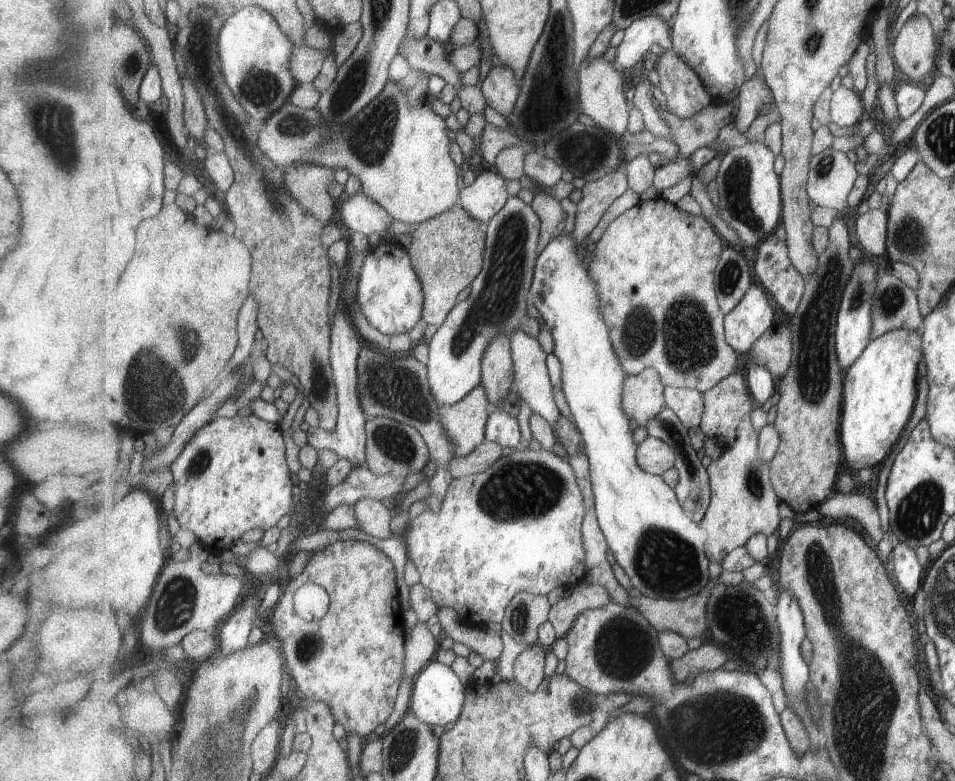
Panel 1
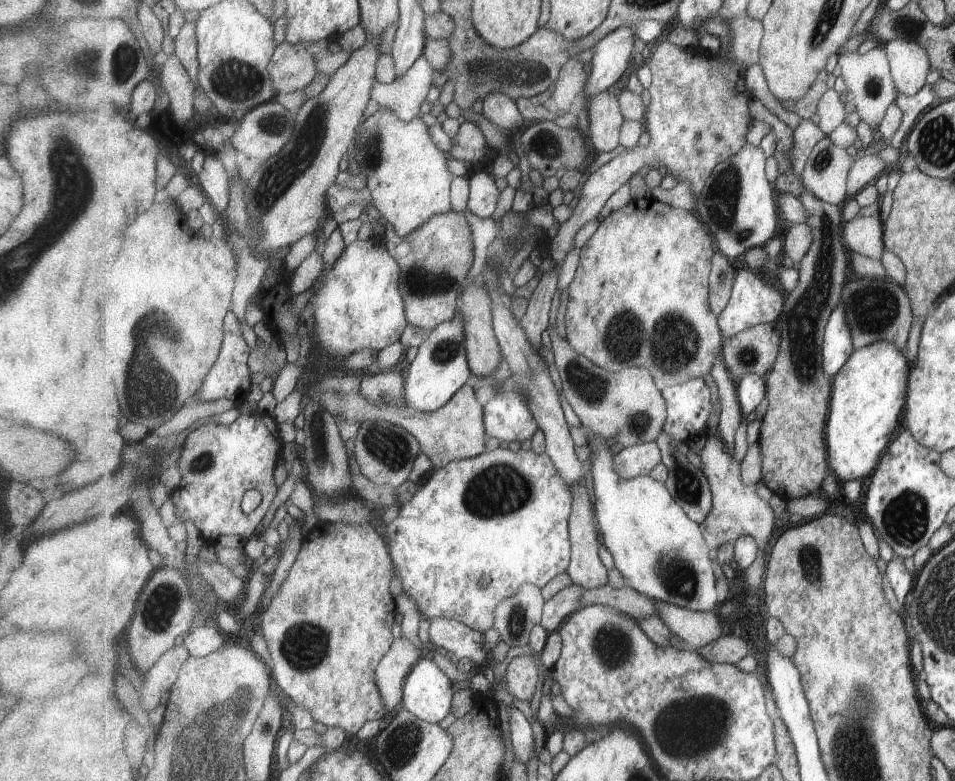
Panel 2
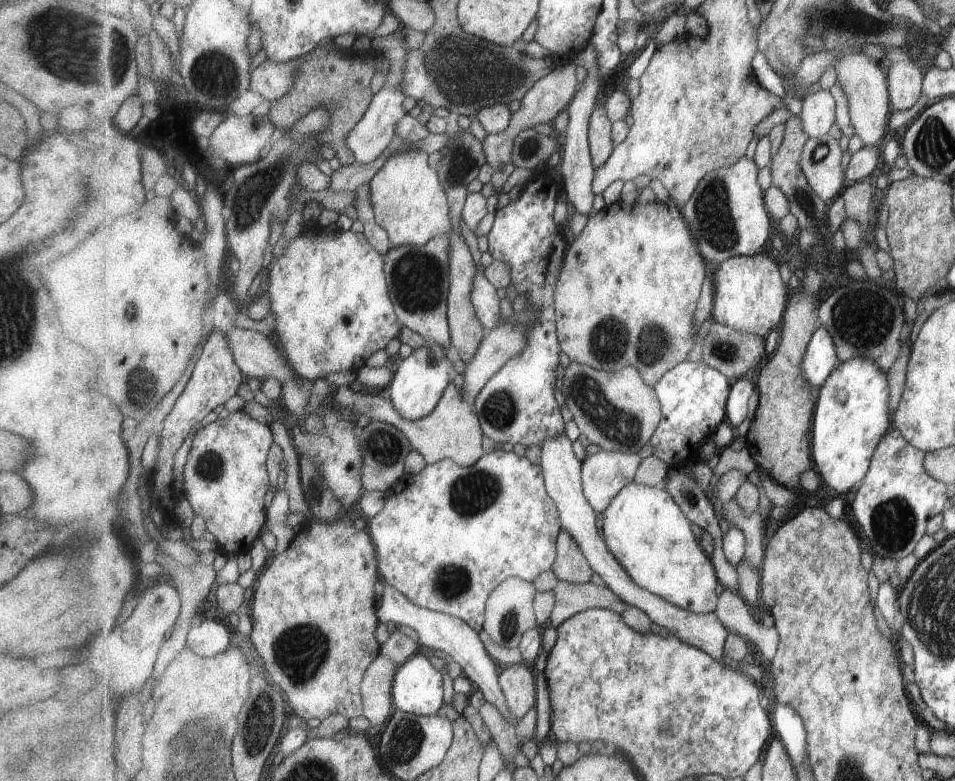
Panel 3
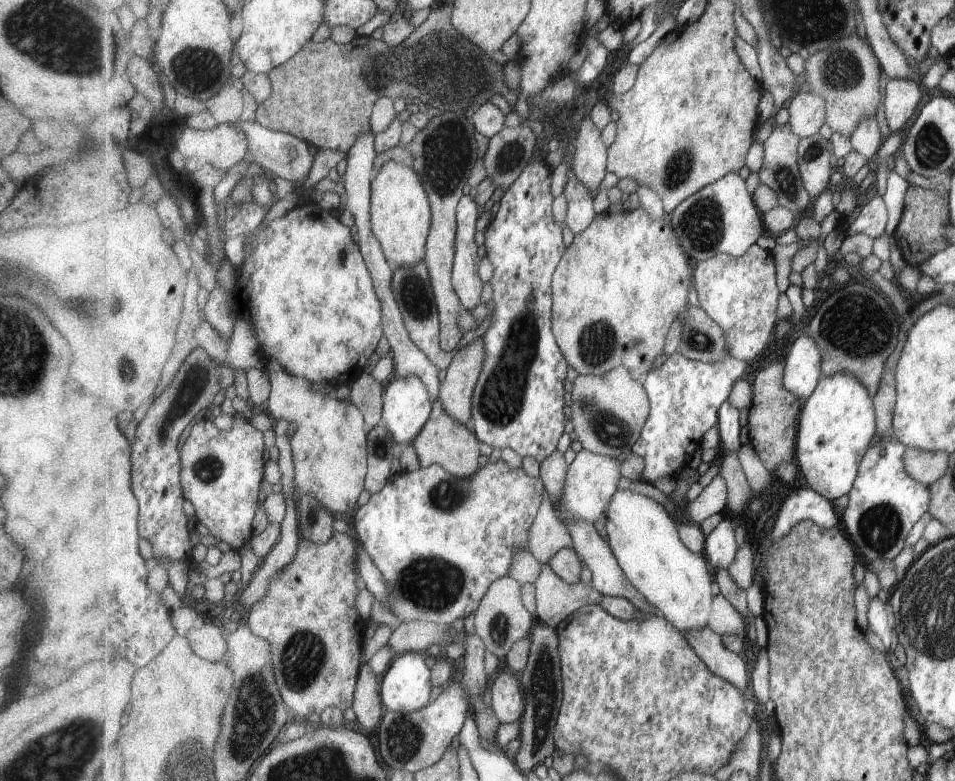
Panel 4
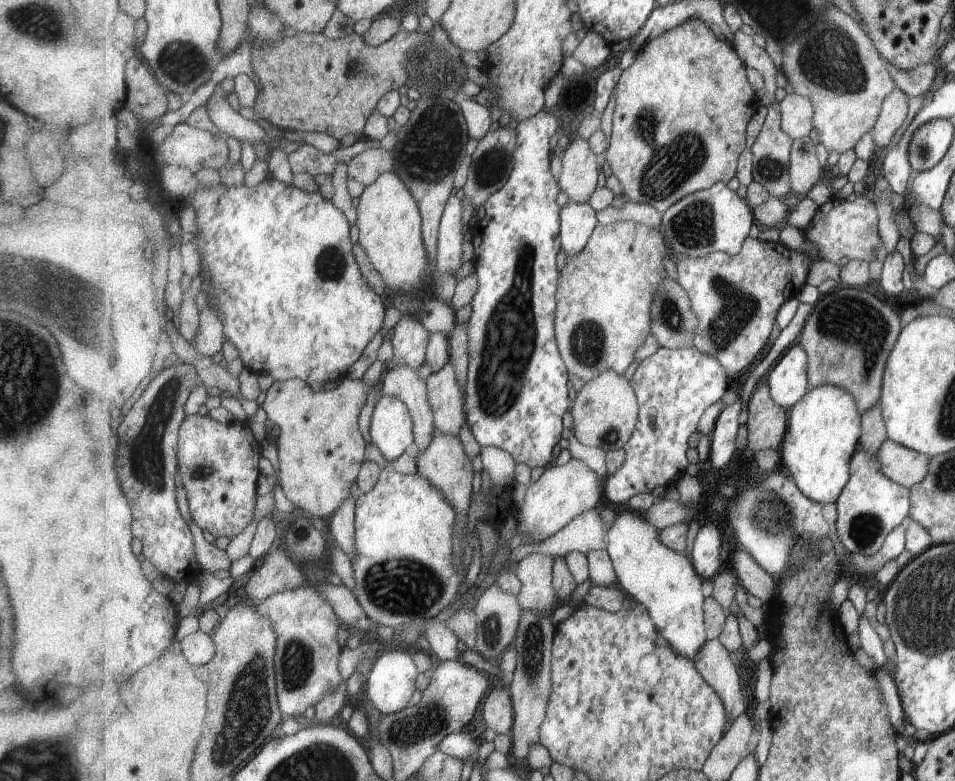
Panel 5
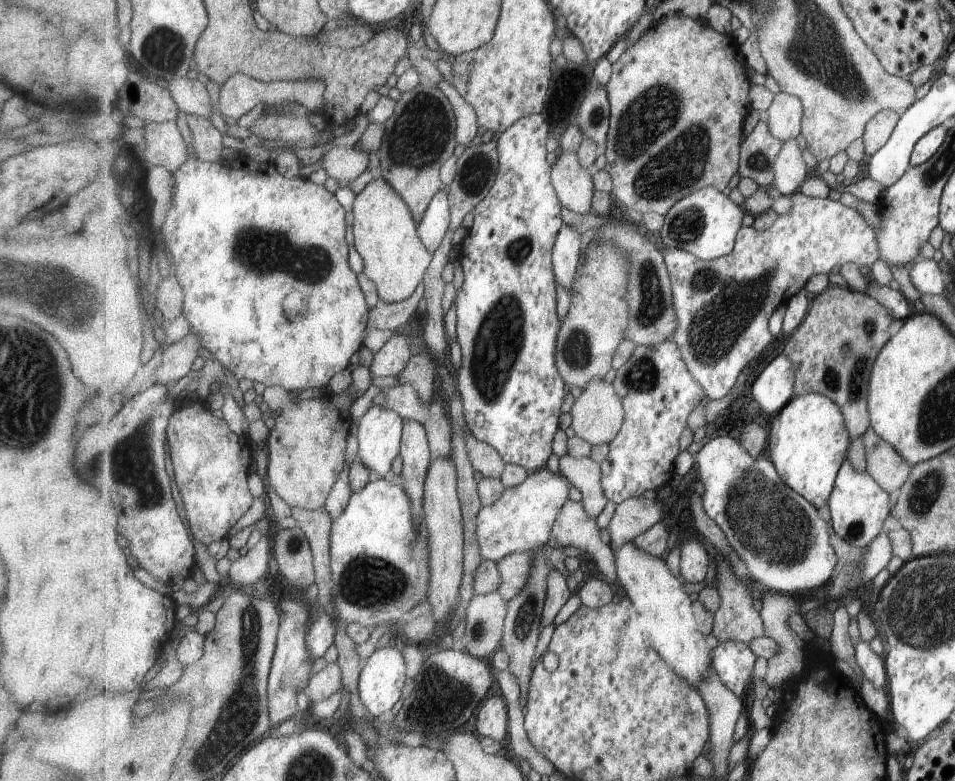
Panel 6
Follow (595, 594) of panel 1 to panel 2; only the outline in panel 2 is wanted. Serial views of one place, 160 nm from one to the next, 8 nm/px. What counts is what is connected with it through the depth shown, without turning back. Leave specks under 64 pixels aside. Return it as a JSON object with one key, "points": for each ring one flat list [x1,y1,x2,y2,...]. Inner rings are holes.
{"points":[[581,585,569,586,562,590,544,606,544,616,542,625,550,632,559,630,573,613,577,612,582,602,582,596,586,593,586,588]]}

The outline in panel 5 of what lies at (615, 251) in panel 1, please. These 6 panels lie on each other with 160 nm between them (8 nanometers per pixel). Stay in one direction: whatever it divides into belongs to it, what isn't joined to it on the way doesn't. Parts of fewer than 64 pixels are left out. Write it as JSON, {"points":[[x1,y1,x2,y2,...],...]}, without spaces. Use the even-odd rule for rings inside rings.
{"points":[[615,221,614,223,604,225,598,223,595,232,591,235,588,245,583,247,581,252,567,257,565,266,560,270,560,285,558,288,558,305,556,310,556,337,560,346,561,356,565,359,572,378,580,378,583,382,588,383,600,374,608,370,616,370,623,374,633,361,636,360,636,353,645,344,648,336,652,334,652,306,656,300,656,295,660,292,662,283,669,278,665,270,665,256,667,256,669,244,666,242,666,236,660,228,652,229,638,222]]}

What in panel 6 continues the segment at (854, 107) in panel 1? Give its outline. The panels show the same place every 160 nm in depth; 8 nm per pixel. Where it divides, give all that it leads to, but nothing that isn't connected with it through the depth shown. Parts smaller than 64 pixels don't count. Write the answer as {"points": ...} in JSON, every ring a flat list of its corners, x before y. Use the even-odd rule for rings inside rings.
{"points":[[781,90,775,95,767,114,773,136,785,142,802,135,804,104,797,95,784,93]]}

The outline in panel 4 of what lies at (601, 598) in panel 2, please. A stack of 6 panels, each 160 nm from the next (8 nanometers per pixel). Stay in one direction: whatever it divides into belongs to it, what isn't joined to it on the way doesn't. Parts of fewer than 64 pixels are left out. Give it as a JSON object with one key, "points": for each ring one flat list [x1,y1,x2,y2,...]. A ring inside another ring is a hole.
{"points":[[548,563,542,565,539,572,541,576,534,583,537,588,535,615,540,623,556,628,579,608,587,604,599,605,601,602,602,593,597,592,592,585,587,586,583,582,569,584,556,574]]}

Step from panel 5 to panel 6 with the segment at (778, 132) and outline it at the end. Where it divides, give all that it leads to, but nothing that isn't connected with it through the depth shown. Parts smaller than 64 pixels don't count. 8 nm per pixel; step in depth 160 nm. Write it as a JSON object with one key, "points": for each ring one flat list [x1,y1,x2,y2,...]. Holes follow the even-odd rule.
{"points":[[762,113,756,124,740,148,740,170,743,177,758,182,761,187,773,187,776,172,773,165,780,156,784,142,773,136,768,123,768,114]]}

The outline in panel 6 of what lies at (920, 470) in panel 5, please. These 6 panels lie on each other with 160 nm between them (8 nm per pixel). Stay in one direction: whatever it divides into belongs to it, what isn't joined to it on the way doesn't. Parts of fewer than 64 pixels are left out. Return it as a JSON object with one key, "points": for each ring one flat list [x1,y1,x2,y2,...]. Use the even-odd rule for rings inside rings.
{"points":[[871,427,865,431,868,470,873,478,889,492,901,488,908,480,912,466,906,458]]}

